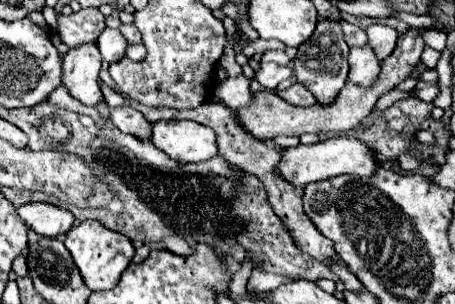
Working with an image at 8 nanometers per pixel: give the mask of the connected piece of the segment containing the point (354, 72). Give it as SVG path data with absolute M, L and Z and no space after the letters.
M366 45L362 49L350 49L348 81L356 83L360 87L368 87L368 85L376 83L378 75L380 75L380 61L376 59L370 45Z

